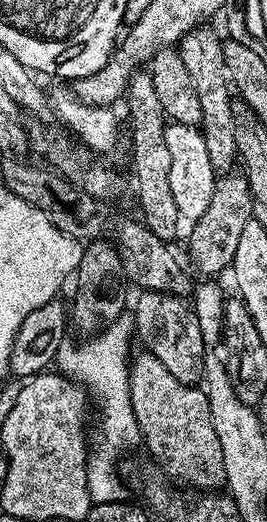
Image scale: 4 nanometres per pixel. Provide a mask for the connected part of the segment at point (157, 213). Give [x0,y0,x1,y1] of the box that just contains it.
[125,69,181,241]

